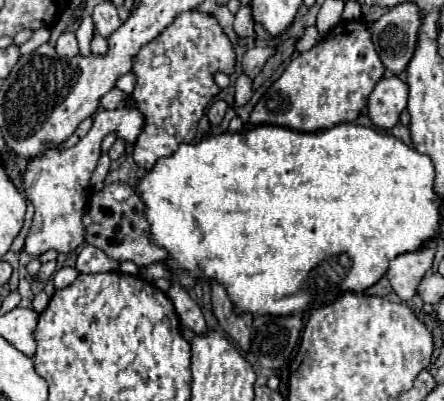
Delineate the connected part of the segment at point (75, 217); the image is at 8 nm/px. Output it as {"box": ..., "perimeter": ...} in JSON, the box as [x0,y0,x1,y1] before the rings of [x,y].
{"box":[22,107,144,257],"perimeter":[[[122,107],[114,111],[102,109],[94,115],[92,129],[72,149],[66,151],[50,149],[40,159],[28,161],[22,187],[26,199],[30,199],[36,207],[34,221],[24,245],[24,251],[30,257],[40,257],[48,249],[56,249],[58,253],[70,253],[84,243],[86,233],[84,233],[82,215],[86,209],[86,201],[90,199],[90,189],[92,189],[90,177],[100,159],[100,143],[108,133],[116,133],[118,139],[126,143],[134,143],[142,129],[142,123],[144,123],[142,115],[134,107],[132,109]]]}

